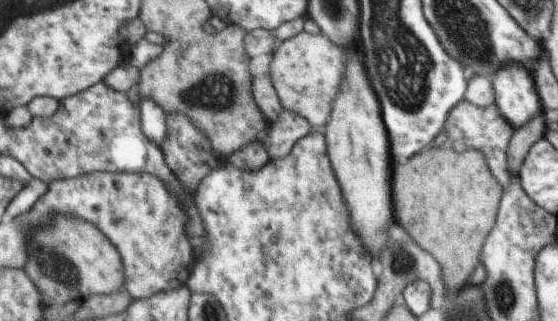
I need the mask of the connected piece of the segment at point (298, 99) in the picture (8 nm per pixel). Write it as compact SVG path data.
M302 31L278 45L270 64L270 76L283 107L304 115L314 127L324 127L345 74L345 51L322 32Z

